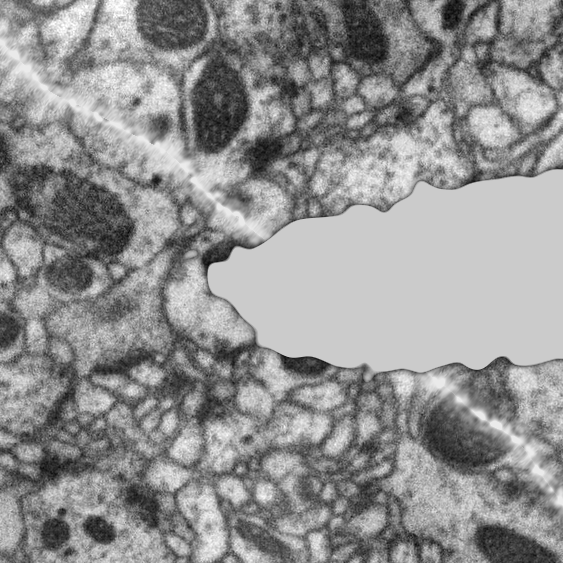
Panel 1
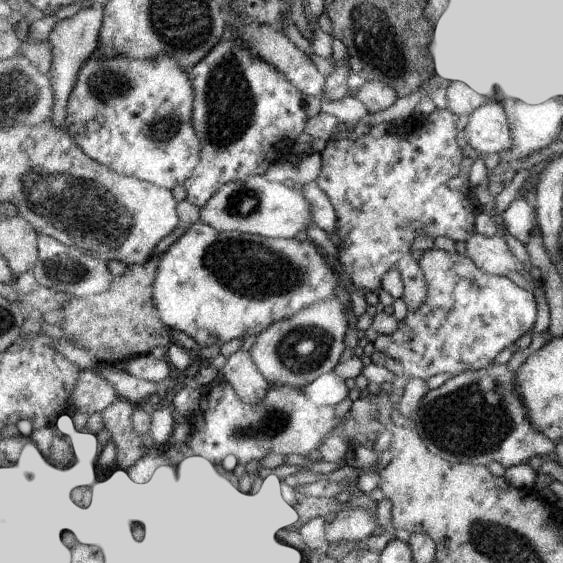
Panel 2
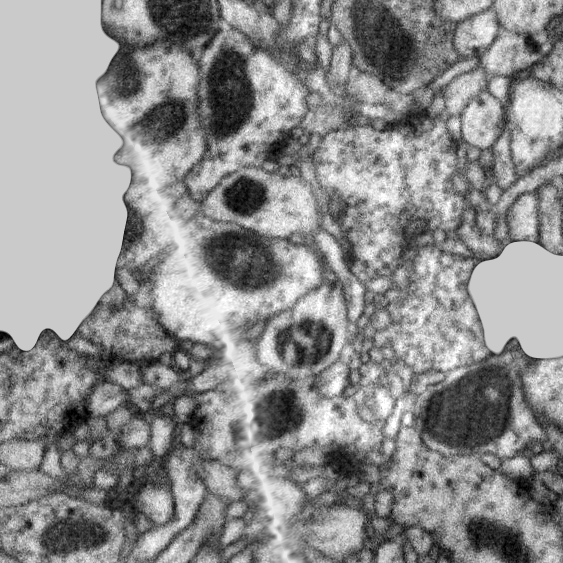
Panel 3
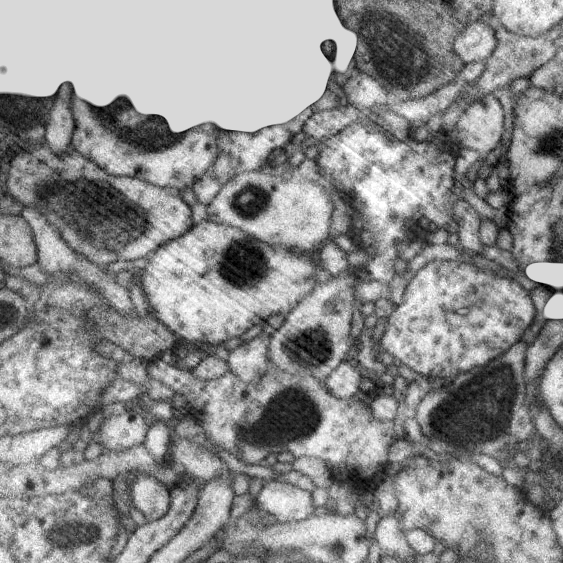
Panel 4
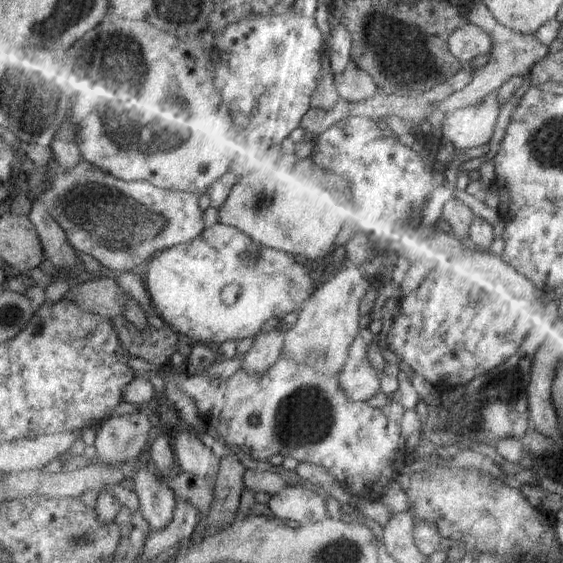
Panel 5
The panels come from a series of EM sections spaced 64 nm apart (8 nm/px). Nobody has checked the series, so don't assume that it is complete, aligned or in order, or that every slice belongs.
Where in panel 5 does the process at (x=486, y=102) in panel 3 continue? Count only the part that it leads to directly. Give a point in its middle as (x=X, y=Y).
(x=473, y=127)

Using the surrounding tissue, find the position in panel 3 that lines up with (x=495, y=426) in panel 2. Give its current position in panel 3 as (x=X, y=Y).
(x=493, y=421)

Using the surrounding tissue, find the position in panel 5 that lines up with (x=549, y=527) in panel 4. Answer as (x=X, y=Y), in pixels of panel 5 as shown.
(x=555, y=530)

